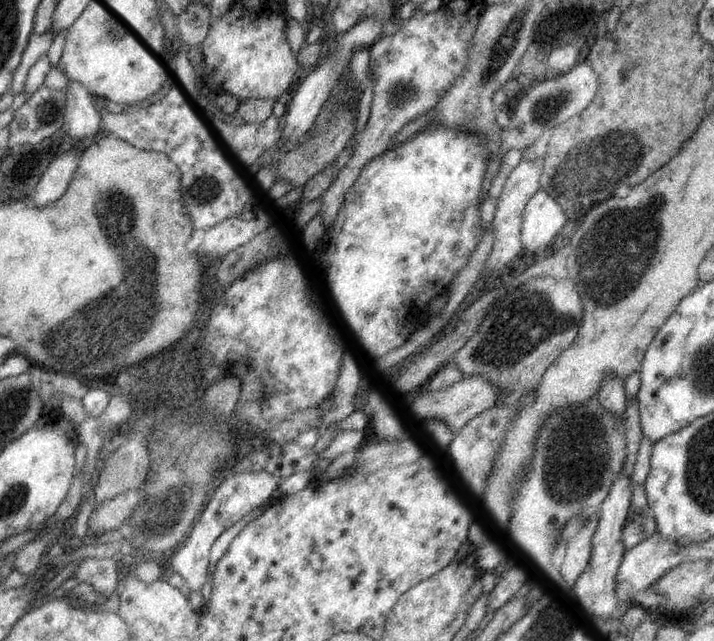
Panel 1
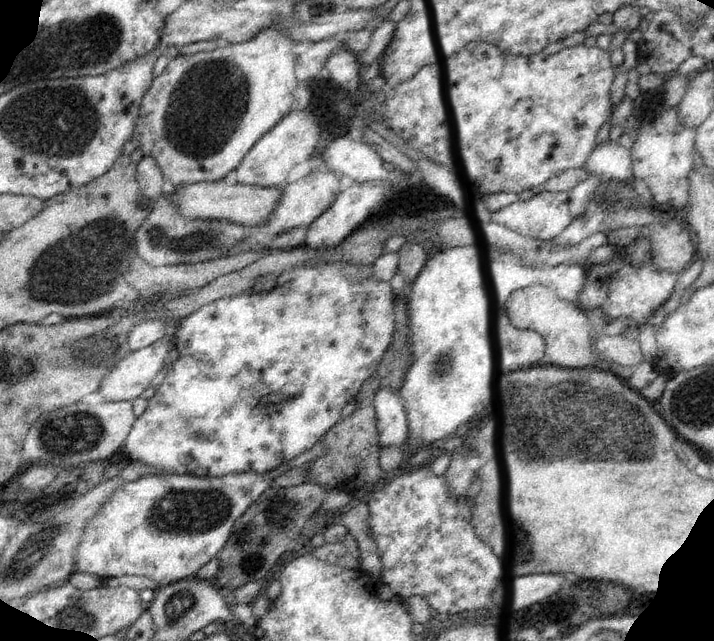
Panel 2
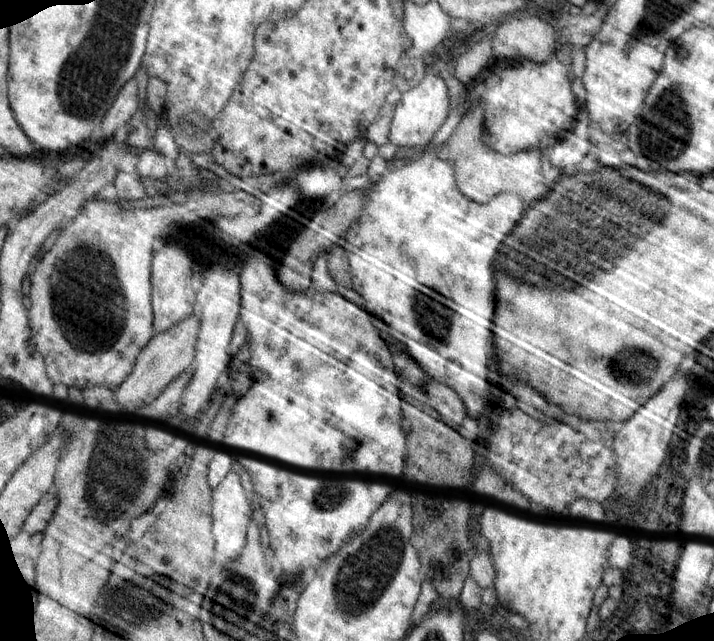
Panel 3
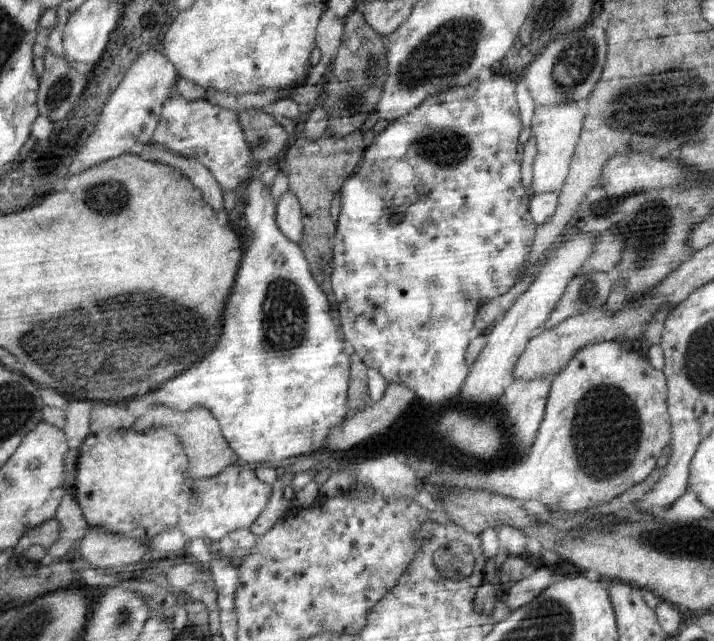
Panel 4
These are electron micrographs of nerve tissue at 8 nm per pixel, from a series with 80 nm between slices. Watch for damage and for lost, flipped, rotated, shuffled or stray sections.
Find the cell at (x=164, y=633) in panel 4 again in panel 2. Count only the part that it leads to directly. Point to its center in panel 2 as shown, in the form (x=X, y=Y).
(x=693, y=107)

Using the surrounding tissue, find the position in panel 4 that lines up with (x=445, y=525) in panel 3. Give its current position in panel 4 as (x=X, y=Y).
(x=346, y=81)

